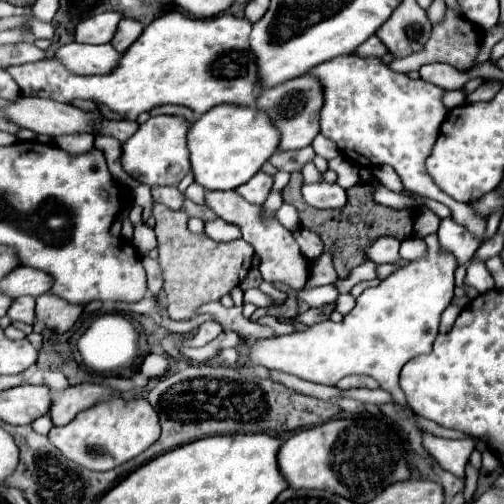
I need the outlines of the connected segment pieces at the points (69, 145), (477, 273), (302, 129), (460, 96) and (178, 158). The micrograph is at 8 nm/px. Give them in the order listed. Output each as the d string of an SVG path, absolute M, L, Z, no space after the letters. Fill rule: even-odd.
M77 134L77 136L59 136L53 138L53 142L57 146L61 146L63 150L71 152L71 154L83 154L89 152L93 148L93 136L91 134Z
M473 258L473 262L467 268L467 276L465 276L465 284L473 286L479 292L487 292L495 286L489 270L485 268L485 262L477 262L477 258Z
M303 74L301 78L293 78L289 82L283 82L281 86L265 88L257 100L257 108L265 110L281 132L279 150L293 150L293 146L305 148L313 142L313 138L319 134L321 106L323 106L321 82L317 82L317 78L313 78L313 74Z
M449 90L443 94L443 102L447 108L455 108L459 104L465 104L465 98L467 98L465 90Z
M153 116L123 144L123 168L147 186L177 186L191 172L187 130L191 122L181 116Z

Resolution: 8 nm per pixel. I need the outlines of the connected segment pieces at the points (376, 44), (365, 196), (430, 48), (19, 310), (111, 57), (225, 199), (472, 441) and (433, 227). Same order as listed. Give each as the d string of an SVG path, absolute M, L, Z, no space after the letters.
M373 36L373 38L369 38L367 42L363 42L357 50L355 50L355 54L359 54L359 56L375 56L375 58L381 58L383 54L387 54L387 48L383 46L383 42L379 42L379 38L377 36Z
M301 172L291 174L291 182L283 190L283 200L287 204L293 204L299 210L301 216L301 226L317 232L321 240L325 242L325 250L333 250L333 260L335 260L335 270L339 278L347 278L349 270L353 266L359 266L365 262L365 250L381 236L393 236L397 240L407 240L413 236L413 222L415 222L415 212L405 208L405 210L393 210L387 206L381 206L373 202L373 186L371 184L357 184L351 188L351 202L347 202L341 210L317 210L309 206L301 198Z
M447 8L445 20L441 24L433 26L433 34L431 34L429 42L425 44L425 48L421 52L417 52L417 54L407 56L407 58L393 60L389 64L389 68L393 72L405 72L405 74L409 74L409 72L413 72L413 68L421 68L421 66L431 64L431 62L445 62L445 64L455 66L457 70L467 70L475 62L475 58L479 54L482 38L483 32L477 26L471 24L466 18L459 17L454 10Z
M33 296L15 298L7 316L11 320L21 320L25 324L33 324L35 322L35 298Z
M79 42L65 44L55 54L55 58L61 64L65 64L71 72L77 74L109 74L115 70L121 56L123 54L115 50L111 44L91 46Z
M207 190L205 192L205 204L225 222L235 224L241 228L243 232L243 240L249 242L257 256L261 258L259 270L263 274L263 280L269 284L277 284L277 286L287 286L291 290L301 290L309 278L309 260L305 260L303 252L299 250L299 244L293 238L293 232L287 230L285 226L279 224L279 220L273 216L265 216L265 208L263 206L253 206L249 202L245 202L245 198L241 198L237 194L237 190L229 190L229 192L217 192L217 190Z
M425 434L423 446L445 466L447 472L461 476L465 474L465 464L469 460L469 454L475 450L477 442L485 442L485 438L463 438L463 440L447 440L447 438L437 438L431 434Z
M421 208L417 222L415 222L415 232L419 232L419 238L425 238L429 234L435 234L439 228L439 218L429 210L429 208Z

